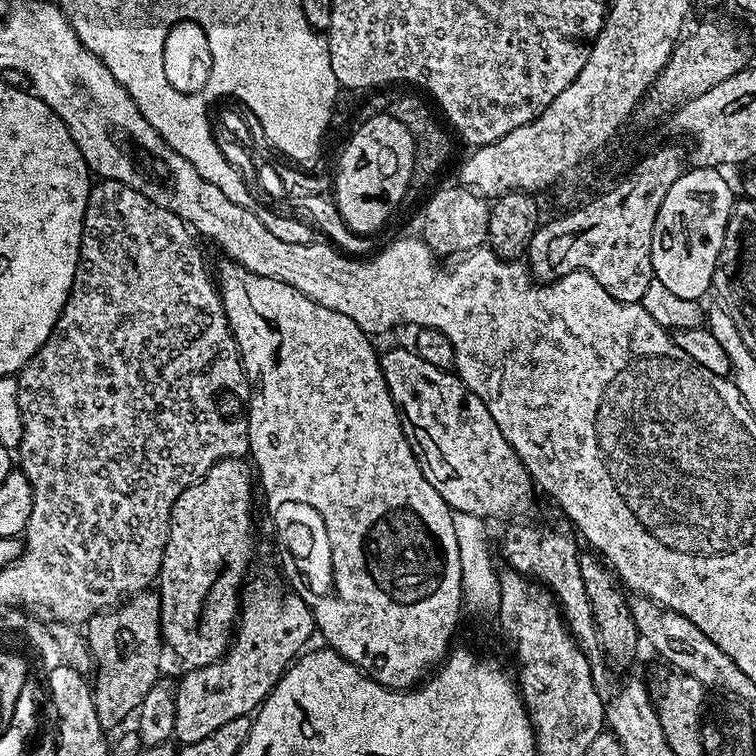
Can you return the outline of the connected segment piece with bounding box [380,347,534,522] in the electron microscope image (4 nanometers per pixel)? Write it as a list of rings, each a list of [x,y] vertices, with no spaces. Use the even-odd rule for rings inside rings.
[[[411,347],[392,348],[388,353],[383,353],[380,356],[380,369],[400,415],[402,430],[418,458],[418,466],[422,466],[426,482],[430,482],[430,486],[442,494],[448,507],[453,512],[474,514],[488,522],[492,522],[495,516],[527,517],[524,515],[532,508],[534,493],[532,476],[510,442],[506,442],[502,430],[498,430],[498,422],[494,422],[482,398],[470,391],[459,376],[438,366],[430,366],[430,362],[423,360]]]

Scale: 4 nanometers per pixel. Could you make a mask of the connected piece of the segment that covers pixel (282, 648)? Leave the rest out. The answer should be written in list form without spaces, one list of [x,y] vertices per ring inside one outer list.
[[[254,576],[243,585],[242,595],[238,600],[238,619],[227,652],[213,664],[185,671],[186,674],[181,678],[180,685],[178,683],[175,685],[174,736],[177,741],[180,739],[181,745],[202,742],[202,738],[214,734],[218,726],[223,726],[234,718],[252,716],[263,704],[264,699],[271,694],[284,669],[305,651],[304,643],[316,632],[316,619],[297,592],[289,590],[279,579],[278,581],[263,580],[260,576]]]

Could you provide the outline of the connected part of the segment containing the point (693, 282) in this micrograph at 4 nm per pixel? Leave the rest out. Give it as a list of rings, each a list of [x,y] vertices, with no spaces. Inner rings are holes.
[[[689,167],[678,178],[678,182],[670,186],[666,198],[662,198],[662,206],[658,210],[652,235],[652,275],[678,298],[700,302],[704,300],[704,295],[709,295],[722,242],[726,238],[726,226],[730,222],[734,207],[732,188],[724,174],[714,168]]]

